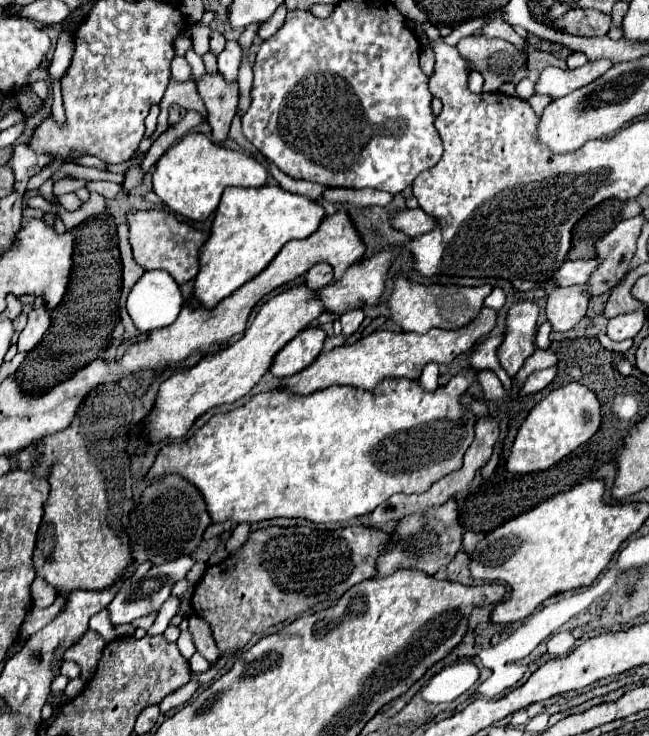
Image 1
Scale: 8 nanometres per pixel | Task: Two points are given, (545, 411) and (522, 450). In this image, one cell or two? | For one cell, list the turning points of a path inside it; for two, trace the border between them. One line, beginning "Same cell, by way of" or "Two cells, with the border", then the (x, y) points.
Same cell, by way of (524, 429)

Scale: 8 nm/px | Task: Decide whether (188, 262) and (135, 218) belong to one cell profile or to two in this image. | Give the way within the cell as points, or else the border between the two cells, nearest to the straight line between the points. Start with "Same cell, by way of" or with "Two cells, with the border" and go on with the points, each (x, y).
Same cell, by way of (182, 249)

